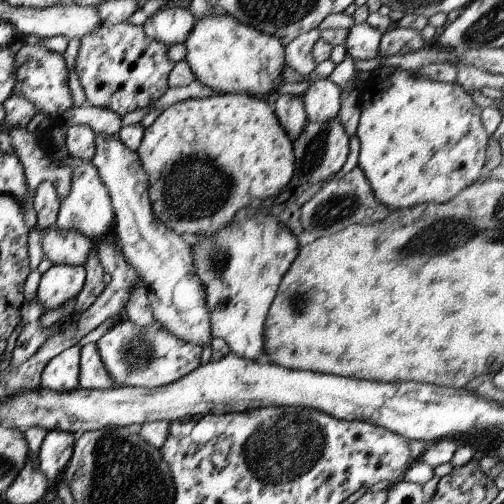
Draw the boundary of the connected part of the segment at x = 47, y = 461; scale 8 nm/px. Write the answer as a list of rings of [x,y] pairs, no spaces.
[[[48,431],[43,439],[38,454],[38,468],[51,483],[68,466],[72,452],[75,452],[74,442],[76,438],[70,432]]]

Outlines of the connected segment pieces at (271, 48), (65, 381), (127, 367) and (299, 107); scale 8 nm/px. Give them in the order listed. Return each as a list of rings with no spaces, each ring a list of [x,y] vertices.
[[[212,14],[212,16],[200,18],[194,24],[194,28],[186,37],[184,44],[186,46],[185,59],[195,78],[218,94],[248,94],[248,96],[255,96],[258,100],[264,100],[272,92],[276,92],[280,88],[280,84],[284,82],[282,70],[287,65],[286,46],[279,37],[260,32],[259,29],[252,28],[252,25],[242,24],[236,20],[236,17]]]
[[[74,344],[54,356],[42,372],[41,386],[56,392],[66,392],[78,387],[81,348],[80,344]]]
[[[121,317],[96,343],[98,354],[118,387],[166,387],[167,384],[183,379],[200,367],[202,356],[201,346],[192,344],[191,341],[180,340],[180,337],[168,332],[156,320],[148,326],[140,327]]]
[[[287,93],[278,96],[273,107],[279,117],[279,123],[287,129],[288,136],[295,141],[302,134],[308,120],[303,100],[298,95]]]

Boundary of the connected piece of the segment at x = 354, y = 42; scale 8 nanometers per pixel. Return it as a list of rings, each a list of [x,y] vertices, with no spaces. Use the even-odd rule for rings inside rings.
[[[365,22],[353,26],[346,40],[346,52],[354,61],[370,60],[379,56],[379,44],[382,38],[380,30],[371,28]]]

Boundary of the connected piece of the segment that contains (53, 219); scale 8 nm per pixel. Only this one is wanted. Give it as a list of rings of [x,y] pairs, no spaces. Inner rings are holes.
[[[44,181],[38,184],[34,196],[33,207],[36,212],[36,228],[50,230],[58,223],[59,208],[62,206],[56,188],[52,181]]]

